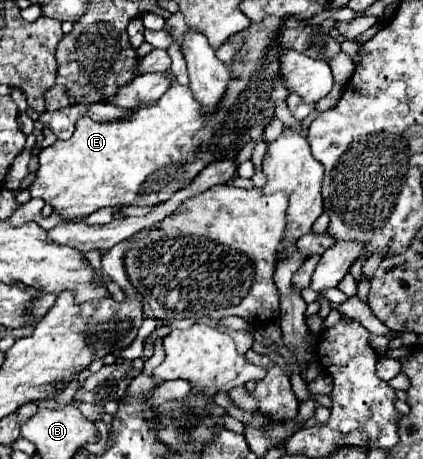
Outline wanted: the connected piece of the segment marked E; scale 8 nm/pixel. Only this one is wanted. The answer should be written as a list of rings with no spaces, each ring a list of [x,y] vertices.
[[[267,16],[263,22],[259,22],[259,24],[253,22],[245,32],[231,36],[231,40],[241,40],[241,38],[245,38],[245,44],[243,44],[243,46],[237,50],[237,54],[233,56],[231,74],[233,74],[235,78],[229,80],[229,88],[227,88],[225,96],[221,98],[219,110],[217,110],[217,112],[213,112],[213,114],[203,114],[203,112],[201,112],[201,106],[199,106],[199,102],[193,98],[191,90],[189,90],[187,86],[181,86],[181,84],[179,84],[179,86],[171,86],[171,88],[157,100],[155,106],[139,108],[139,110],[135,110],[133,114],[129,114],[125,120],[119,120],[119,122],[93,122],[91,118],[81,118],[81,120],[77,122],[75,132],[73,132],[73,136],[71,136],[69,140],[57,140],[57,142],[51,144],[49,148],[43,148],[43,150],[41,150],[41,154],[39,154],[39,170],[37,170],[35,180],[33,180],[31,186],[29,186],[31,198],[43,198],[45,204],[49,204],[49,206],[53,208],[53,214],[59,214],[59,216],[63,218],[63,222],[71,222],[71,220],[75,220],[75,218],[85,218],[85,216],[89,216],[89,214],[93,214],[95,210],[105,208],[105,206],[109,206],[109,208],[121,208],[121,206],[155,206],[155,204],[165,202],[167,198],[171,198],[177,190],[183,188],[183,184],[189,184],[207,164],[211,164],[211,162],[215,162],[215,160],[221,160],[221,158],[233,158],[233,156],[237,156],[237,152],[239,152],[249,140],[257,140],[257,138],[263,134],[263,122],[265,122],[267,116],[273,114],[273,104],[275,104],[277,100],[285,100],[285,98],[287,98],[287,88],[283,86],[283,78],[279,76],[279,56],[285,54],[287,50],[279,48],[279,46],[277,46],[277,40],[275,40],[281,22],[283,22],[283,18]]]

